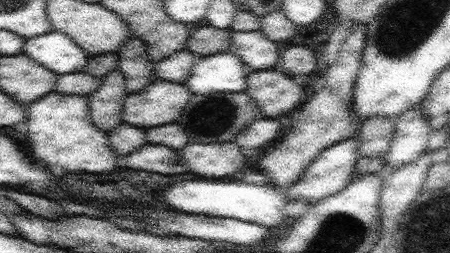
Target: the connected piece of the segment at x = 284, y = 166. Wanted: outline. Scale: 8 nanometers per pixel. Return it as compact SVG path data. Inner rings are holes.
M355 23L339 51L337 61L329 69L325 69L323 89L319 89L317 93L311 95L309 101L305 101L305 105L299 109L299 119L291 125L289 131L285 131L279 137L279 141L273 147L265 151L263 157L257 159L259 165L255 165L257 169L253 169L253 173L271 175L275 185L283 189L285 185L297 183L305 173L305 169L311 167L311 163L321 155L321 151L327 151L329 147L355 137L363 129L365 121L353 111L355 109L353 89L361 71L365 39L367 39L367 23Z

